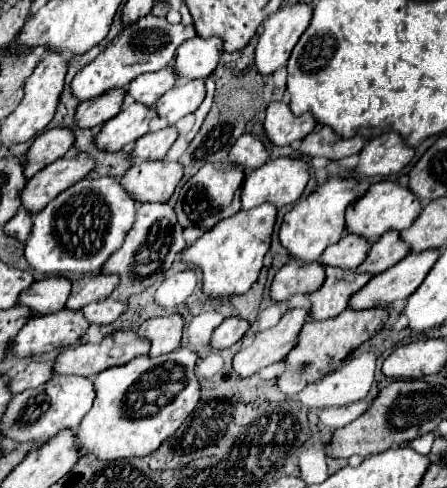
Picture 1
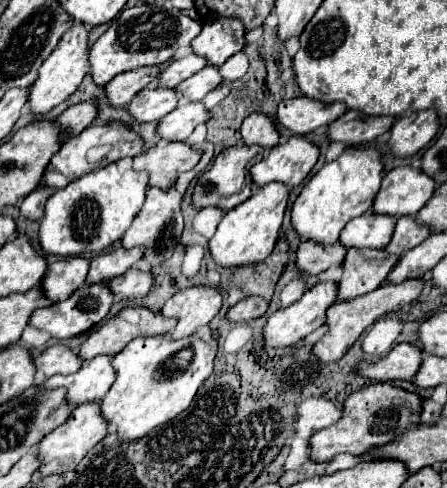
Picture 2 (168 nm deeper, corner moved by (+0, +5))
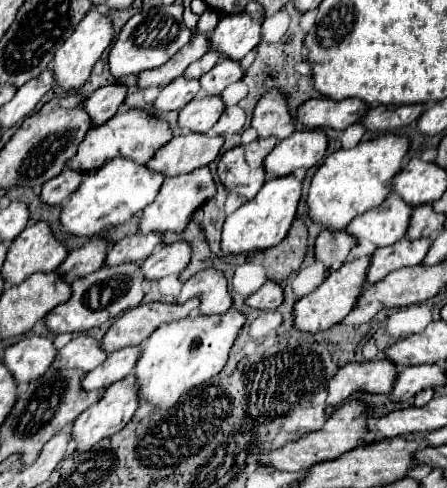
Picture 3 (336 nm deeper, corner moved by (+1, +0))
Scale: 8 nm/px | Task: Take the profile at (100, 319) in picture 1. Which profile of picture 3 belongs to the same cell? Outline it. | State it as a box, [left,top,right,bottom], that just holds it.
[141,241,191,281]

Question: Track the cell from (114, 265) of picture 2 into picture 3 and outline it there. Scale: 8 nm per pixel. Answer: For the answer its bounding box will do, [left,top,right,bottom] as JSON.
[103,233,161,267]

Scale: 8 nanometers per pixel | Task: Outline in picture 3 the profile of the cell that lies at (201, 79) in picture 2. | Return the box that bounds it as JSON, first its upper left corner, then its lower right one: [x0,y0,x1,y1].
[199,59,243,95]

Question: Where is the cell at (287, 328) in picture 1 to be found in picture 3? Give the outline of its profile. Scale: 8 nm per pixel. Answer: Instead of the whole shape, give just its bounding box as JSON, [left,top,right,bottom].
[293,257,369,333]

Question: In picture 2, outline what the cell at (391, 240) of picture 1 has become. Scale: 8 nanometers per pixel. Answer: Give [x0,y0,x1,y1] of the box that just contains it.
[386,216,430,254]

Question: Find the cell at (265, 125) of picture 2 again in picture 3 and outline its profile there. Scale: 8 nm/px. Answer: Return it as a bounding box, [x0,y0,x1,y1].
[251,89,293,141]

